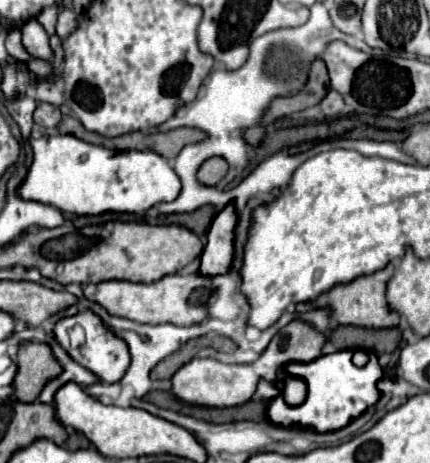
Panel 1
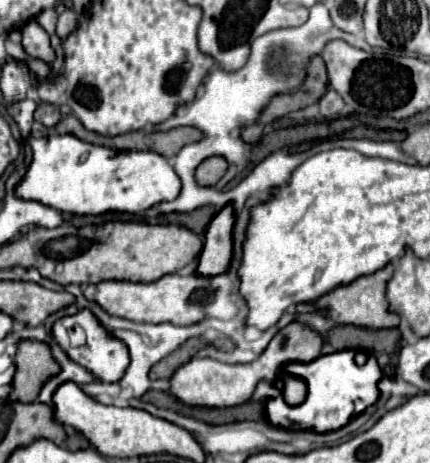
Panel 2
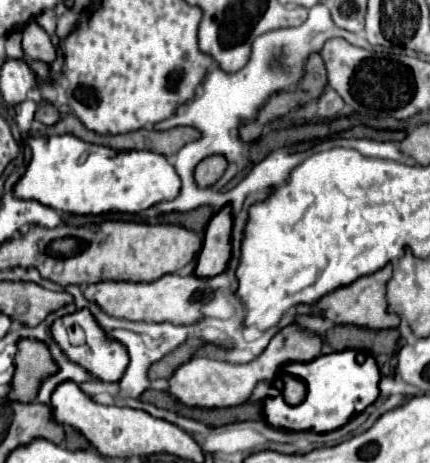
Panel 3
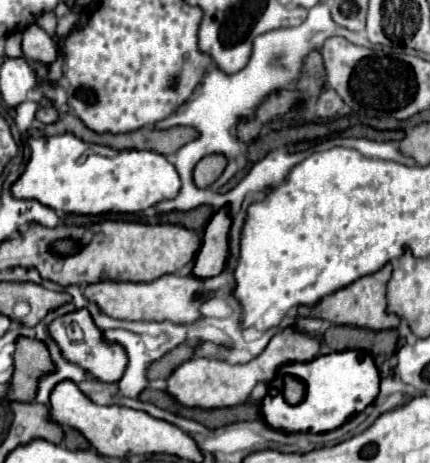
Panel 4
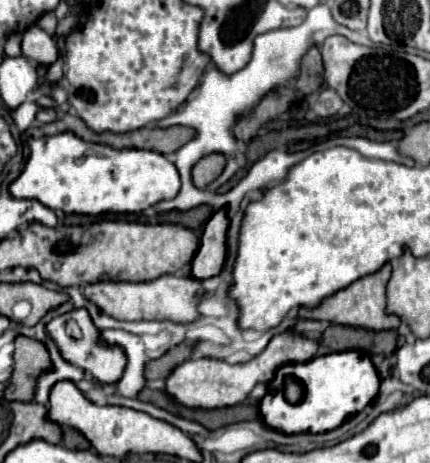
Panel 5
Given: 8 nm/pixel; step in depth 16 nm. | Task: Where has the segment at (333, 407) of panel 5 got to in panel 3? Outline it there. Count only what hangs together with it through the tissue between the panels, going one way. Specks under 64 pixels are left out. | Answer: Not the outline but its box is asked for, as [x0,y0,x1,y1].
[264,350,380,432]

